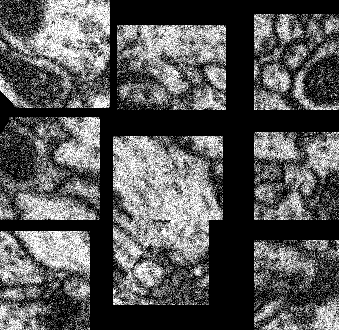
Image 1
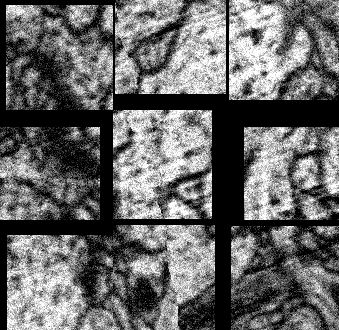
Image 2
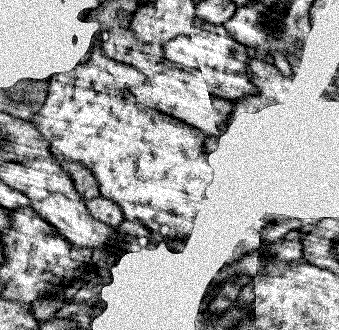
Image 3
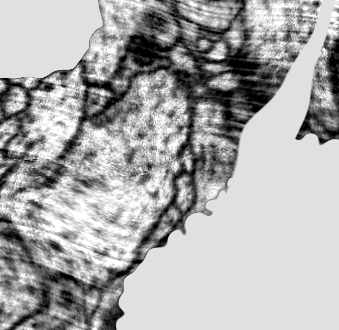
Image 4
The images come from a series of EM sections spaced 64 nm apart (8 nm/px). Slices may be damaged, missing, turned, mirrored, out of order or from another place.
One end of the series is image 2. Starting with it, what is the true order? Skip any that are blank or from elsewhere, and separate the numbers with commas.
2, 3, 4, 1

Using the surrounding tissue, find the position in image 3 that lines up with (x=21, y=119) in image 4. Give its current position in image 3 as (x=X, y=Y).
(x=196, y=23)

